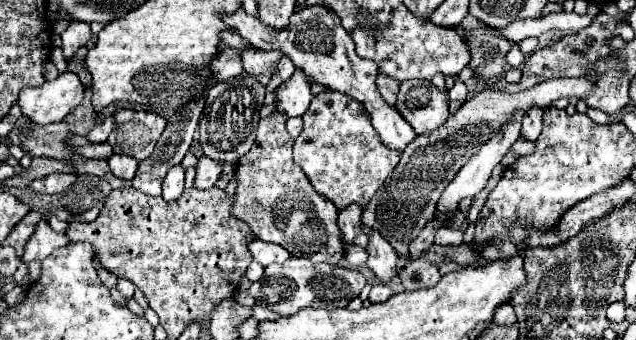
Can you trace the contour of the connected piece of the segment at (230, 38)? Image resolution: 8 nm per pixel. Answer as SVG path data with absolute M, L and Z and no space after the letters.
M225 30L225 32L221 32L221 44L219 44L219 48L223 50L225 46L229 46L229 48L241 48L241 50L245 50L245 48L249 48L249 42L247 42L245 38L241 38L237 32Z

